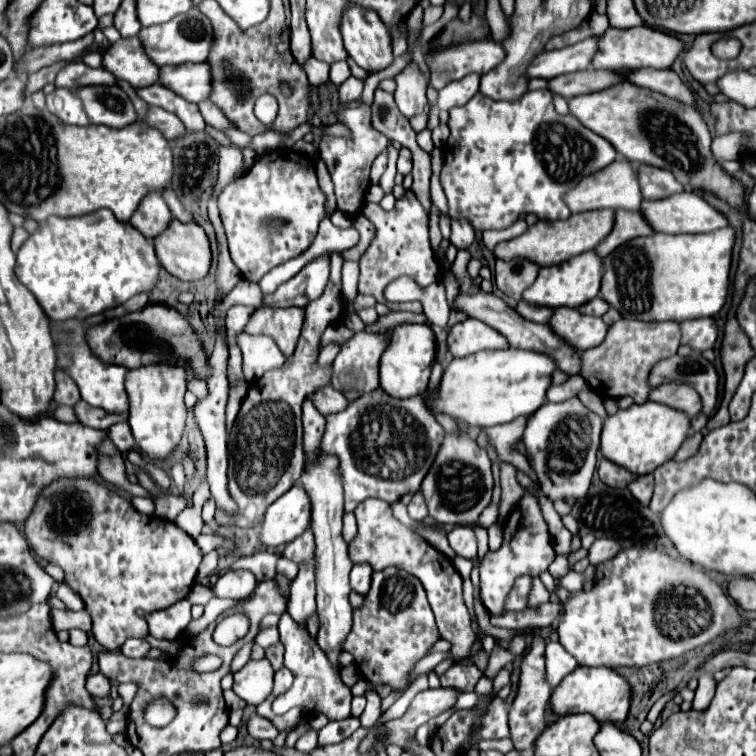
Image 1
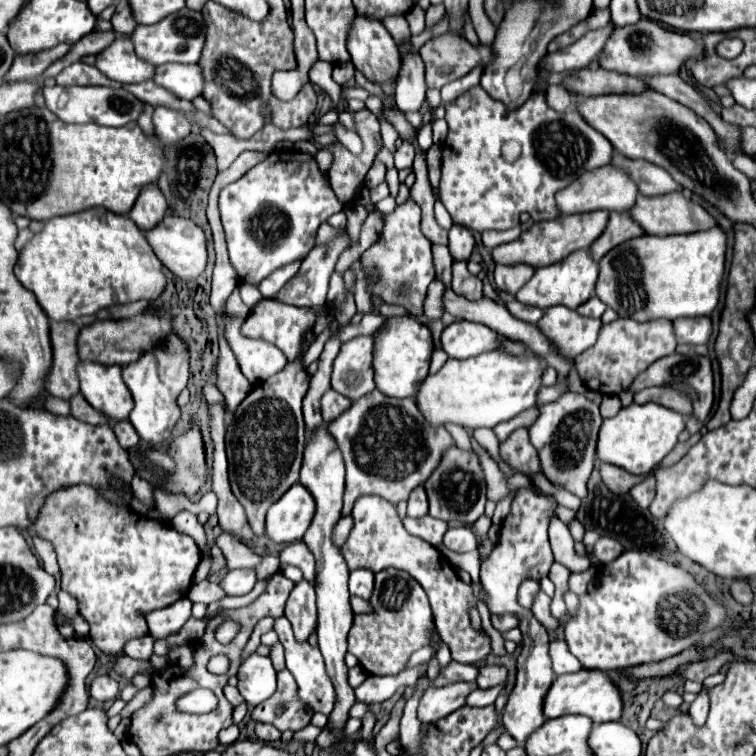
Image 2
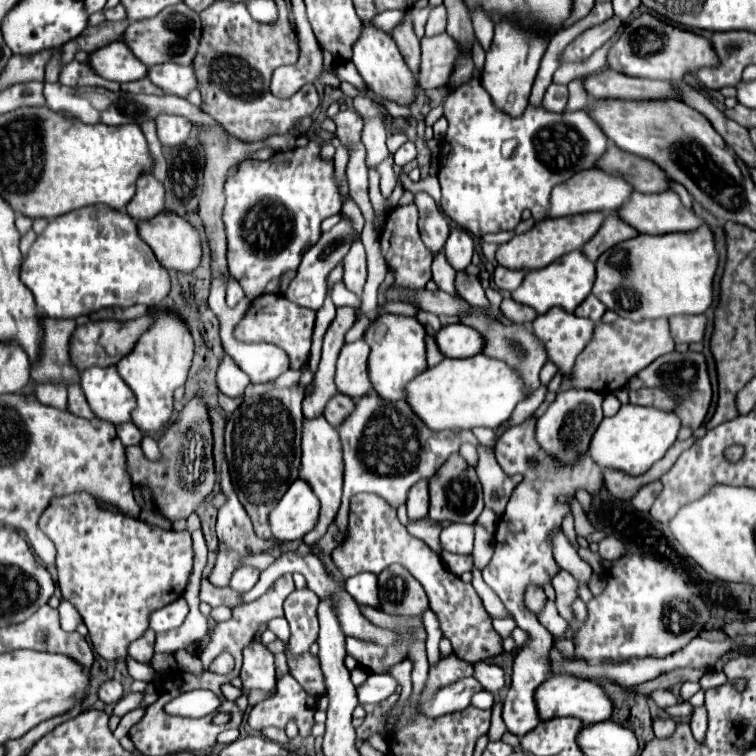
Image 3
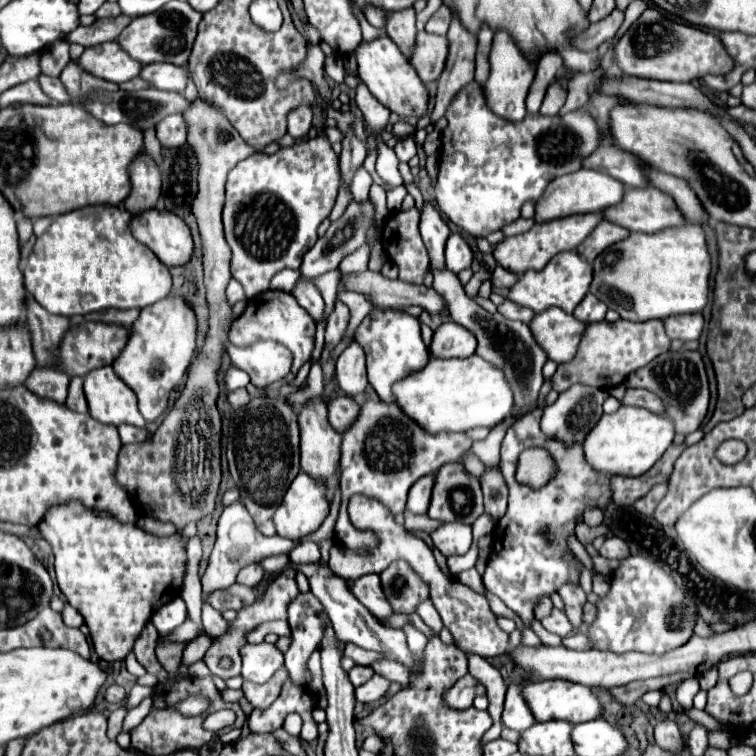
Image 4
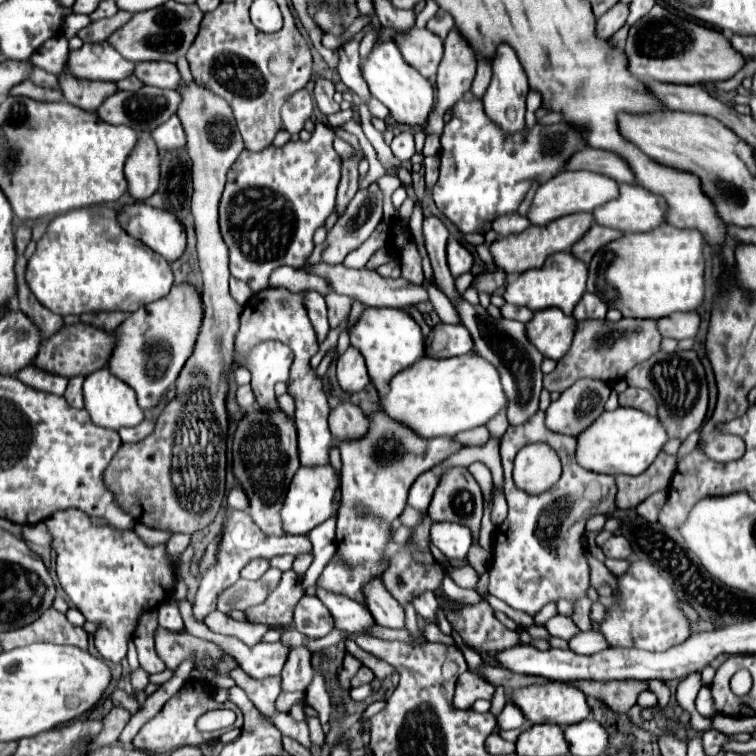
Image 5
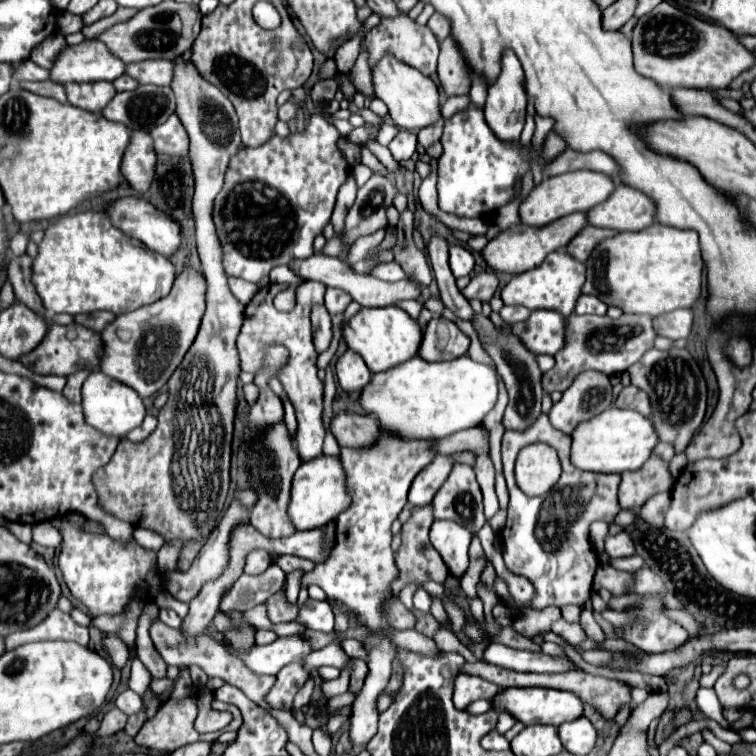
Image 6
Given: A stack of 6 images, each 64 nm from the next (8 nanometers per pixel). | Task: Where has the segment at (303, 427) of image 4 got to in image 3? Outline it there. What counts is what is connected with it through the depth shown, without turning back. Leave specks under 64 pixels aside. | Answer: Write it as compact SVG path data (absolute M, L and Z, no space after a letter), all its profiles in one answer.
M324 416L314 418L314 420L304 420L304 434L302 434L302 466L300 466L300 480L304 480L306 484L310 484L310 488L314 490L316 498L320 500L320 516L316 526L304 536L304 544L308 544L312 548L312 552L322 560L322 564L326 566L328 574L340 584L344 586L344 576L342 572L336 568L330 552L322 552L320 548L316 548L316 542L326 534L328 526L334 522L338 508L340 508L340 498L342 498L342 478L344 478L344 462L342 462L342 446L340 446L340 438L334 426L330 426Z

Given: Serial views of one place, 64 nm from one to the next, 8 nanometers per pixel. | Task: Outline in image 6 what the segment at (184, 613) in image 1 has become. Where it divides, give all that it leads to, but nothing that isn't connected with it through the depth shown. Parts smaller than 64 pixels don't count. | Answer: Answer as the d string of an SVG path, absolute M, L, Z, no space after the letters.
M160 608L160 620L170 628L180 628L182 626L182 618L170 608Z

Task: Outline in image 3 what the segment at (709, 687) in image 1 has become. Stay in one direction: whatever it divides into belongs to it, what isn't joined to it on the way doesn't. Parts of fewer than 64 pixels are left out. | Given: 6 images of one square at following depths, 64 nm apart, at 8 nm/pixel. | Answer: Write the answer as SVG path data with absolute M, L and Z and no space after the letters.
M696 706L690 718L690 726L692 726L692 734L696 740L702 740L706 734L706 708L704 706Z

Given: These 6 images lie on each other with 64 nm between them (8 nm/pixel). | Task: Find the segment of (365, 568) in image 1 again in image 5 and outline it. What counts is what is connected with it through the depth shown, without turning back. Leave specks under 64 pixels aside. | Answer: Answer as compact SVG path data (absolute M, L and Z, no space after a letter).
M372 578L370 582L366 582L362 588L362 594L376 624L386 628L404 628L404 610L386 592L380 578Z

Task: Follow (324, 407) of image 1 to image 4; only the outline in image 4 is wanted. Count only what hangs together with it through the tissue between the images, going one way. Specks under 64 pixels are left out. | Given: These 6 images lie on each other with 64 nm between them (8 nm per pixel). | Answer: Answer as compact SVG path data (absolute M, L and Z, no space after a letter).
M338 396L328 404L328 420L332 428L340 434L348 430L348 426L352 426L358 412L360 412L360 406L350 396Z

